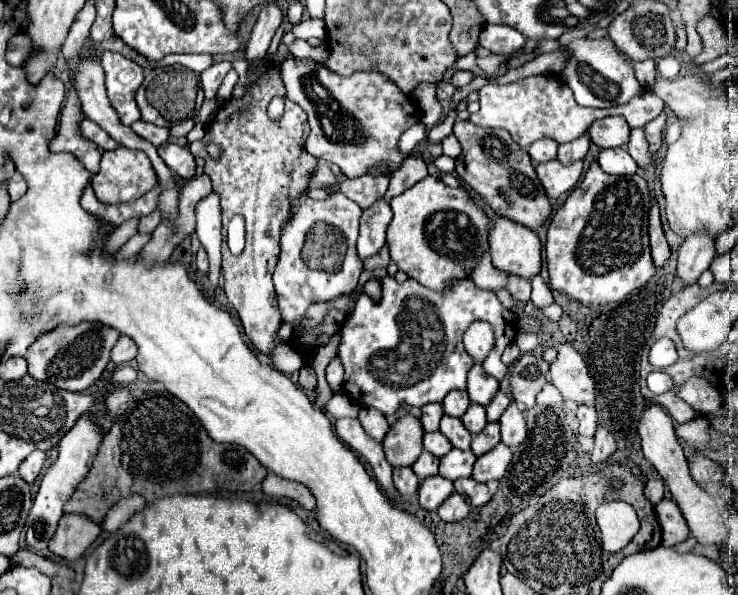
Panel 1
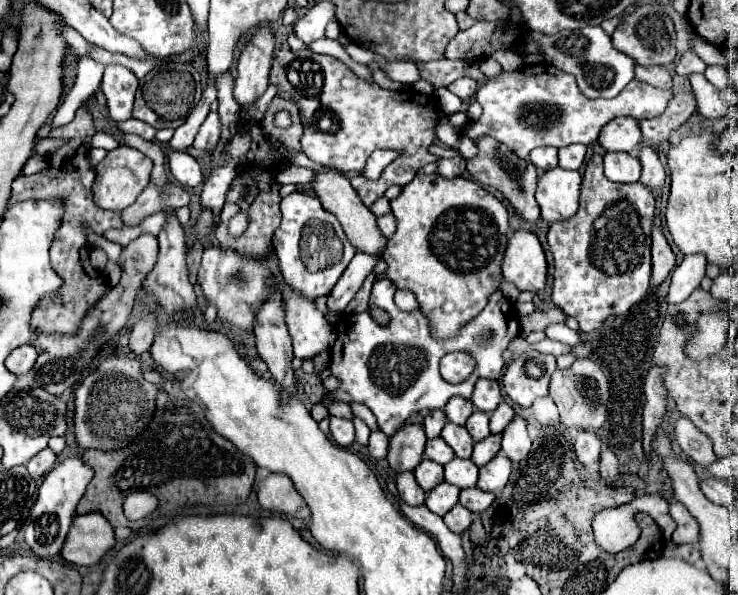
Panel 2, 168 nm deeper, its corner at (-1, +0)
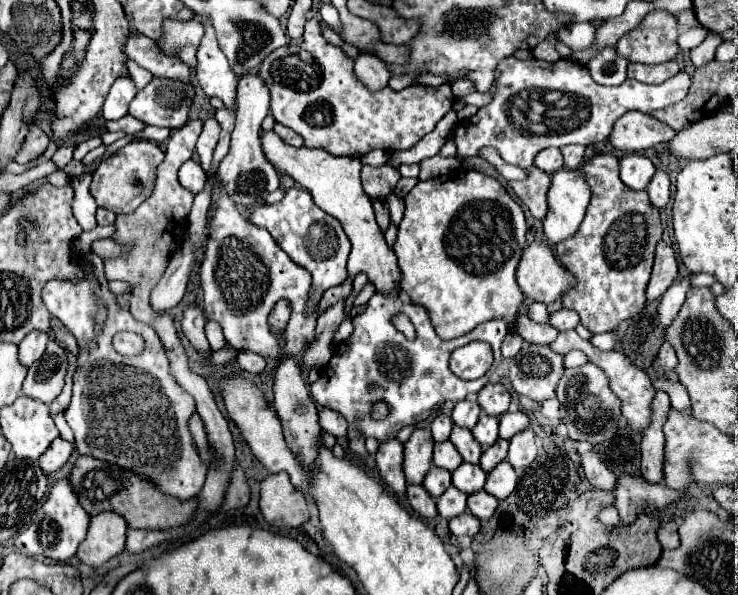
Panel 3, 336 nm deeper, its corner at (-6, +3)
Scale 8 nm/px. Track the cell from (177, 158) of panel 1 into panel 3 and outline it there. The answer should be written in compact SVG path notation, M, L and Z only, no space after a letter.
M187 160L181 168L179 168L179 182L185 186L185 188L189 188L191 192L199 192L199 190L203 190L203 186L205 186L205 170L201 168L201 164L199 162L195 162L195 160Z

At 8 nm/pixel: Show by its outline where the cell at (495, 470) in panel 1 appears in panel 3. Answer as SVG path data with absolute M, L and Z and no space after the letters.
M503 460L497 468L493 468L493 472L487 474L485 492L495 496L497 500L503 500L515 490L515 484L517 484L517 474L513 466L507 460Z

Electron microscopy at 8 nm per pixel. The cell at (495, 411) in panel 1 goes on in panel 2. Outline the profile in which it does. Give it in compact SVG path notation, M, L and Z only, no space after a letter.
M502 401L498 405L498 409L490 415L490 431L492 433L502 433L506 429L506 425L514 419L514 415L516 415L514 409L506 401Z

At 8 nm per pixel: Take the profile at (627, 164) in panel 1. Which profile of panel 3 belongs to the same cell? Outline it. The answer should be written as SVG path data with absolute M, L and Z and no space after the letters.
M625 154L619 158L621 180L633 190L645 190L651 176L655 174L653 162L643 154Z

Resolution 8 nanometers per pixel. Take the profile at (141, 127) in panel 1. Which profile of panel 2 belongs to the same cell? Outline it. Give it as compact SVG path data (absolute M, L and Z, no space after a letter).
M138 119L120 121L120 123L116 123L116 127L118 127L122 133L134 133L134 135L140 135L140 137L144 137L144 139L148 139L148 141L152 141L154 135L156 135L156 129L154 129L154 127L148 127L148 123L142 123L142 121L138 121Z

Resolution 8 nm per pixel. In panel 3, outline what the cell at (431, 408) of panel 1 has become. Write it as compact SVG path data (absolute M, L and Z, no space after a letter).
M439 414L439 416L433 420L433 424L431 424L431 430L433 430L433 440L435 440L435 442L449 440L451 428L453 428L453 420L451 420L447 414Z

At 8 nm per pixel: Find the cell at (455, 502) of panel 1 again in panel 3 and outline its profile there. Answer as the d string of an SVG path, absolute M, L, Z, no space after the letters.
M463 512L461 516L455 516L449 520L449 530L455 536L461 536L461 534L475 536L479 532L479 520L475 516L469 516L469 512Z

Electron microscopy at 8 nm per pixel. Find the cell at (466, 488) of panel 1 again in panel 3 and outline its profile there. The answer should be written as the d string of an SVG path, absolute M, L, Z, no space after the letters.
M485 490L475 492L473 496L467 496L467 510L473 516L477 516L479 520L487 520L495 512L497 504L499 504L499 500L493 498L493 496L489 496Z

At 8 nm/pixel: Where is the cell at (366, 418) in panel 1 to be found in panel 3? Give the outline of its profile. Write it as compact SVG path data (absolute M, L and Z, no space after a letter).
M385 440L377 448L377 468L381 472L381 478L397 492L405 494L405 476L403 476L403 444L399 440Z

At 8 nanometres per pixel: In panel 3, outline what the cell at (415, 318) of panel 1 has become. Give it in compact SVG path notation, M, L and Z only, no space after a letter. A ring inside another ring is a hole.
M375 292L365 312L351 318L351 322L355 326L353 334L337 346L329 364L321 368L321 378L311 384L311 396L317 404L337 410L347 418L349 438L355 438L357 432L363 432L365 436L375 436L379 442L393 438L393 434L403 426L417 424L447 400L461 402L467 398L467 394L477 394L489 382L489 376L497 368L497 364L503 360L499 346L507 332L513 328L513 324L509 324L507 320L489 320L479 324L473 332L445 342L435 334L423 306L403 304L399 296L381 296L381 292ZM395 312L405 312L411 318L417 332L415 340L407 340L399 330L393 328L391 316ZM473 340L491 344L495 362L487 376L469 382L457 378L449 370L449 356L455 348L465 346ZM379 400L389 406L389 416L383 420L371 418L373 408Z

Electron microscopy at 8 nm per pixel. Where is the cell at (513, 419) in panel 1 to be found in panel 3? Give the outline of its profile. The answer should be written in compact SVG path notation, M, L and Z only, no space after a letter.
M525 428L525 432L519 432L517 436L513 436L513 440L509 440L507 460L515 470L527 468L535 460L535 456L537 448L535 448L535 434L531 428Z

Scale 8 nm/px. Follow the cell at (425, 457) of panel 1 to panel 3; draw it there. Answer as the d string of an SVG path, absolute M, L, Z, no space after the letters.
M431 466L429 472L423 478L423 486L427 488L427 492L433 498L437 498L437 496L441 496L451 486L451 472L445 472L443 468Z

